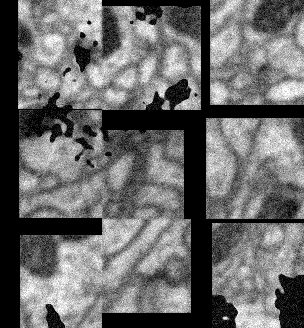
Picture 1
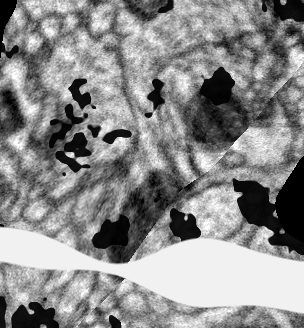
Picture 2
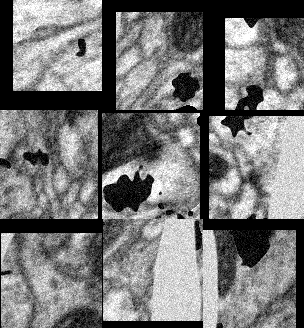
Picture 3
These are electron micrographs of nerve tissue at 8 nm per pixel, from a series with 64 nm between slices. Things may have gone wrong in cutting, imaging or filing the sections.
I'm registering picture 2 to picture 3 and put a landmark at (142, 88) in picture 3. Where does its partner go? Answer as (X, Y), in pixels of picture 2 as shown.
(74, 311)

